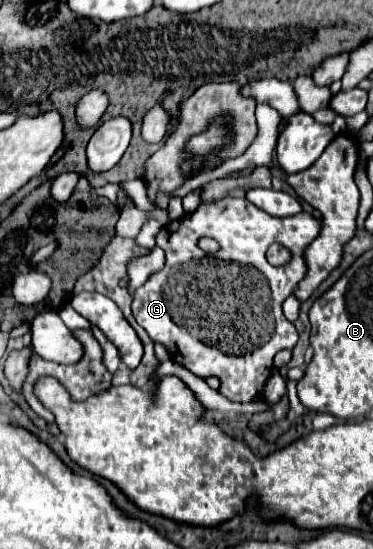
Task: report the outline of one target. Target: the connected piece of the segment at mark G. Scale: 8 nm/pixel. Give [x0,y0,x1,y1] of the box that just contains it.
[133,197,319,401]

